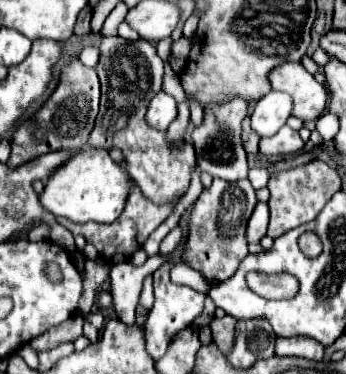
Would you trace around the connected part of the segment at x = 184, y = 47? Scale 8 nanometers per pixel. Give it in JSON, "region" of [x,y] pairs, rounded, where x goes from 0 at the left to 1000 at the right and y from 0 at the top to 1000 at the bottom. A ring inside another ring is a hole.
{"region":[[[520,99],[514,110],[497,115],[497,136],[491,136],[491,158],[540,158],[549,142],[549,104]]]}

